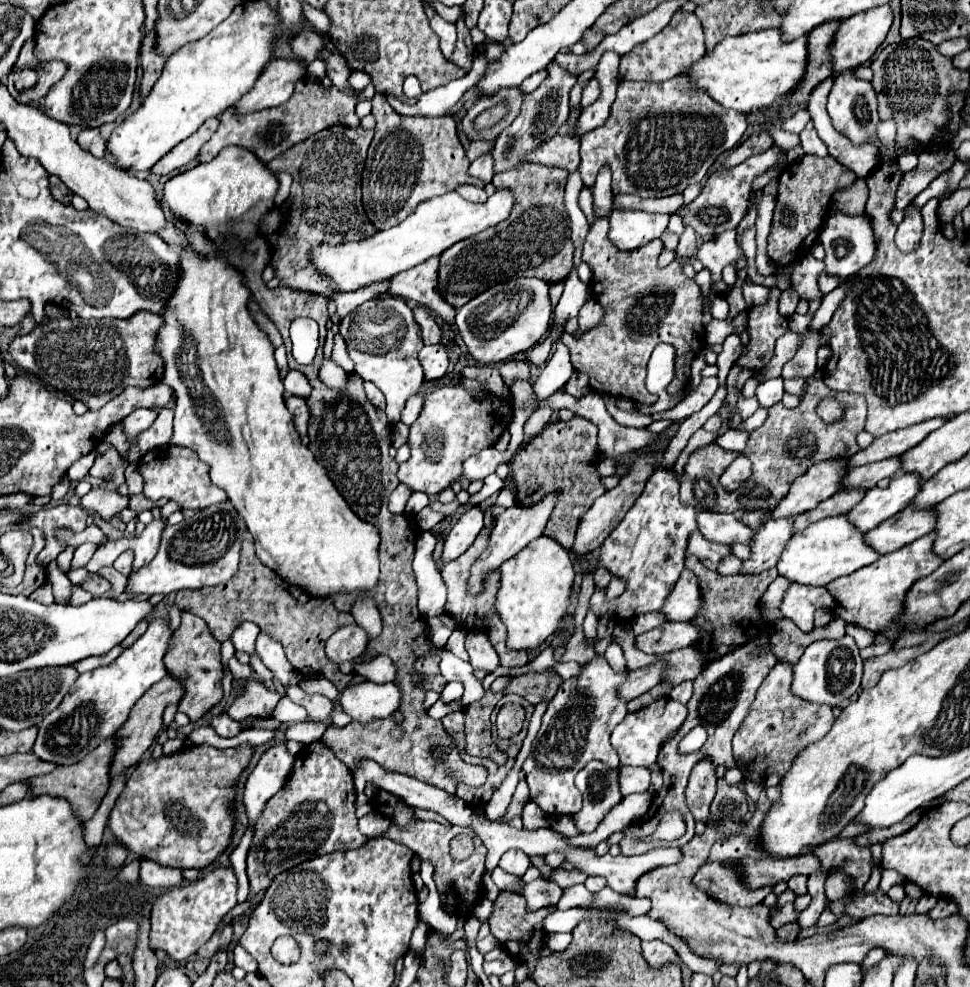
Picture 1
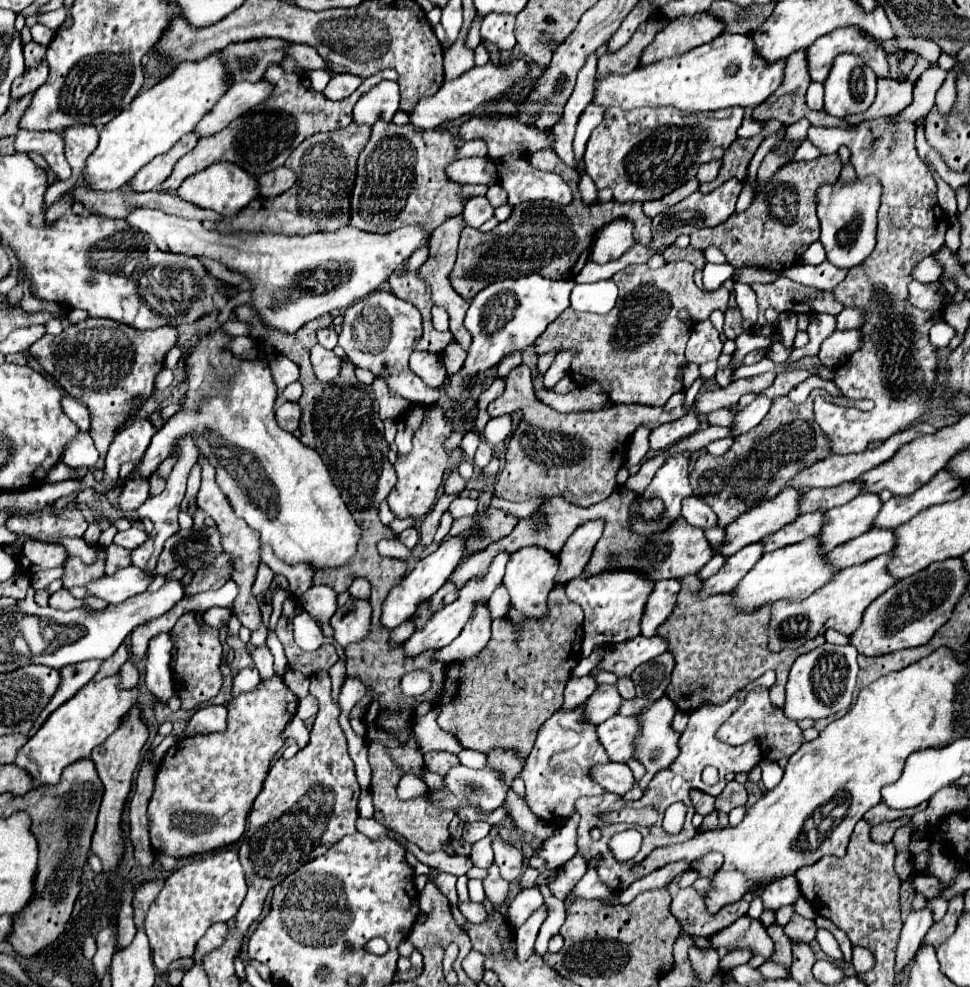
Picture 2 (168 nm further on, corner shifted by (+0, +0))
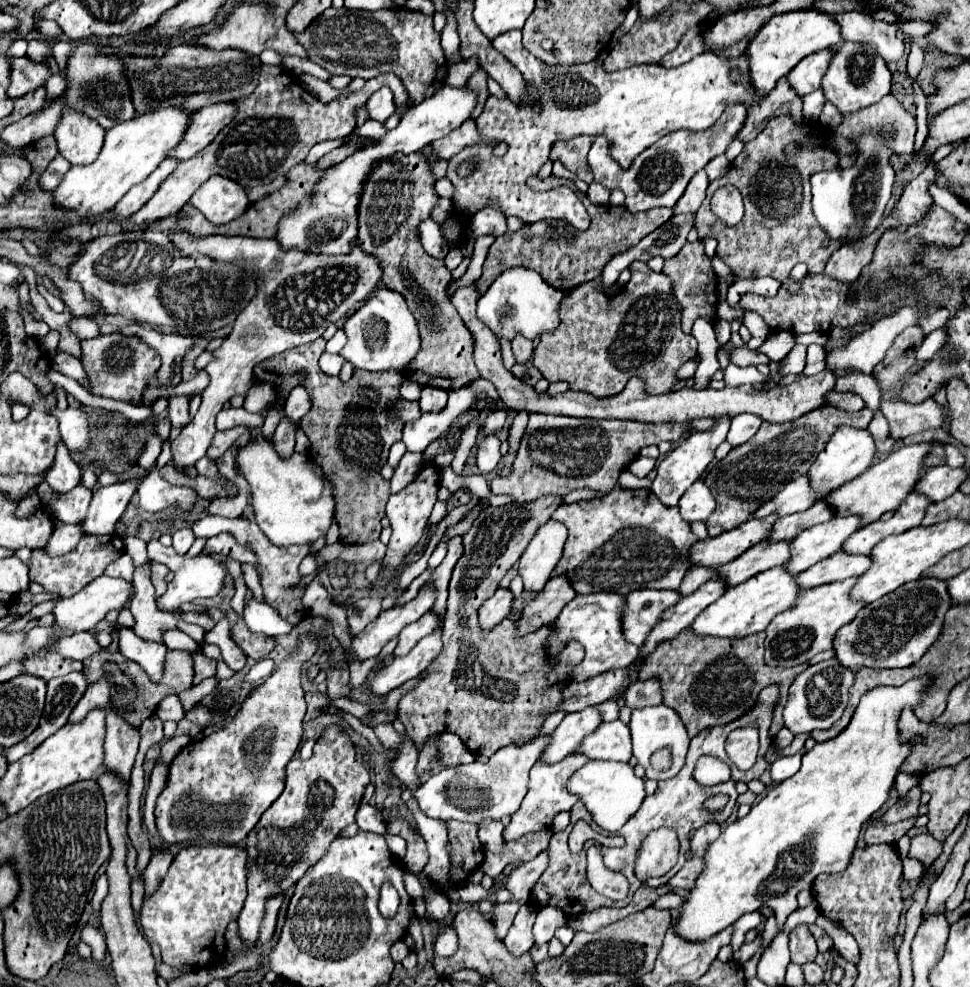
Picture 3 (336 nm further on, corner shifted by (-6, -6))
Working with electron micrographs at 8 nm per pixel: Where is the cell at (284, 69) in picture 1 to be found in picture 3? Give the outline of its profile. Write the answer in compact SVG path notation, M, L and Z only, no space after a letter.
M220 102L212 106L204 106L196 112L192 112L192 122L188 122L188 130L184 134L184 140L180 140L180 146L168 154L176 160L188 160L196 156L200 150L204 150L212 138L236 116L234 102Z

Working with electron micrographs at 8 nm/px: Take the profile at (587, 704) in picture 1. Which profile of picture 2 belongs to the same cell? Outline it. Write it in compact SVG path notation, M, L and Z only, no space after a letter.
M584 706L576 710L558 710L556 714L542 724L538 730L536 744L526 758L526 768L522 768L522 780L526 782L526 800L532 812L544 820L552 822L556 818L570 818L576 812L576 800L582 796L598 796L604 788L590 780L590 768L610 762L602 744L598 744L596 724L590 724L584 718Z

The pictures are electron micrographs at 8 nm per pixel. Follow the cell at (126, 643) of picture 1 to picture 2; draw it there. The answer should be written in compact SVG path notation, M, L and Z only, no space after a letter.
M122 642L122 646L120 646L108 660L104 660L104 664L100 666L100 670L98 670L98 674L96 674L94 678L106 678L106 676L110 676L110 674L116 674L118 668L120 668L128 658L130 658L128 646L126 646L126 642Z

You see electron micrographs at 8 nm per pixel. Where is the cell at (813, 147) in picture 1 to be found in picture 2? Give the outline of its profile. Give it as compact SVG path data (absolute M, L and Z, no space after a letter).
M876 118L876 120L866 120L866 122L862 122L862 124L858 126L856 132L850 132L850 130L844 130L844 128L816 128L816 126L810 126L810 130L808 130L808 140L810 140L816 148L820 148L820 152L822 152L823 155L836 153L840 146L848 146L850 152L852 152L852 164L854 164L854 168L856 168L858 178L876 176L876 178L882 182L882 190L884 190L884 192L882 192L882 204L880 204L880 210L878 210L878 238L876 238L878 242L876 242L874 252L872 252L862 264L850 268L848 274L846 274L846 278L834 288L834 298L836 298L844 308L858 308L858 310L864 310L864 324L860 326L864 346L862 346L858 352L854 352L854 354L846 360L846 364L834 368L834 374L836 374L836 376L834 376L834 384L838 386L838 390L840 390L844 396L848 396L848 398L870 398L870 400L876 402L876 406L874 406L870 412L866 412L866 420L858 420L858 422L856 422L856 428L852 428L852 426L846 428L846 426L844 426L844 428L838 430L838 432L836 432L836 430L826 430L826 428L822 428L822 430L826 432L826 436L830 438L830 446L832 446L832 452L834 452L834 454L836 454L836 452L838 452L838 454L842 454L842 452L862 452L862 450L868 446L868 442L872 442L872 440L886 440L886 438L890 438L894 432L900 432L900 430L908 428L910 424L918 422L924 414L928 414L928 412L932 410L932 398L930 398L932 392L930 392L930 388L932 388L934 382L936 382L938 348L930 344L930 340L928 340L928 330L932 328L932 324L936 324L936 322L940 322L940 320L944 320L944 318L942 318L942 312L930 312L930 310L914 308L914 306L910 304L910 300L908 300L908 284L914 280L914 278L912 278L914 266L916 266L922 258L932 255L932 252L936 252L940 246L944 245L944 232L947 231L949 224L946 224L946 214L944 214L944 210L938 206L938 198L936 198L936 180L934 180L934 176L930 174L928 166L926 166L926 164L918 158L918 154L916 154L916 148L914 148L914 124L912 124L912 122L900 122L900 124L892 126L892 124L886 124L886 118Z

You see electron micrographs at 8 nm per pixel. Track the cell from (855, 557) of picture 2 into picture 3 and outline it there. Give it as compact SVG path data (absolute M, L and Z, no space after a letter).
M836 552L824 562L818 562L816 566L810 566L808 570L800 572L796 576L796 584L800 586L800 590L804 588L808 590L808 588L816 588L822 584L846 580L846 578L864 574L870 564L872 562L868 556L850 556L844 552Z

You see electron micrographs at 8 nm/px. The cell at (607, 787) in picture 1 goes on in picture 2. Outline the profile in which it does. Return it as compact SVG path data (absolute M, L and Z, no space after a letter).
M578 814L570 816L568 822L564 826L560 826L552 838L542 842L540 856L530 858L528 866L538 868L538 870L546 870L546 868L558 868L566 860L570 860L578 852L578 846L576 846L576 842L578 842L578 822L580 822Z

